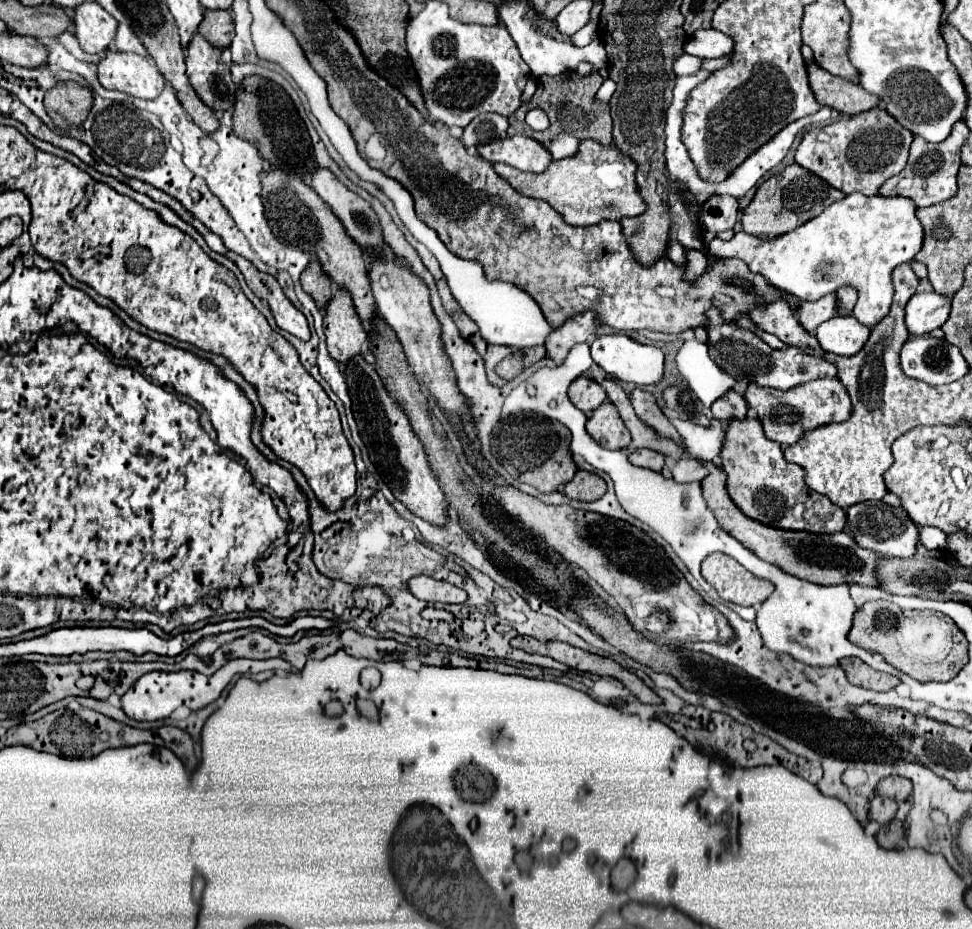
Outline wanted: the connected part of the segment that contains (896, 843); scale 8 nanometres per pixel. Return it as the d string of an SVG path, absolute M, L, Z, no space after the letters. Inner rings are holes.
M897 819L891 823L883 825L877 833L877 841L885 849L905 849L907 847L907 837L905 837L905 825Z

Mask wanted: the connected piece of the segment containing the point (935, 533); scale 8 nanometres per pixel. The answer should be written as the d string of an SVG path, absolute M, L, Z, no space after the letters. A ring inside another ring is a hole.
M919 527L919 543L927 549L943 549L945 547L945 533L933 527Z

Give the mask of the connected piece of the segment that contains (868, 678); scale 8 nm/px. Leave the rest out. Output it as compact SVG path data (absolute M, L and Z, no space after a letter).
M855 657L841 659L839 665L841 665L841 669L847 675L847 679L853 685L859 685L859 687L865 687L865 689L873 689L873 691L889 691L889 689L899 685L897 677L891 677L891 675L887 675L883 671L875 671L875 669L867 667L863 661L859 661Z

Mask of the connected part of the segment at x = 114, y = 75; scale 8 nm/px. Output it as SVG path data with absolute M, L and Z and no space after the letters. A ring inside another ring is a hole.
M111 53L97 65L99 81L113 91L139 99L157 99L165 87L155 63L135 53Z

